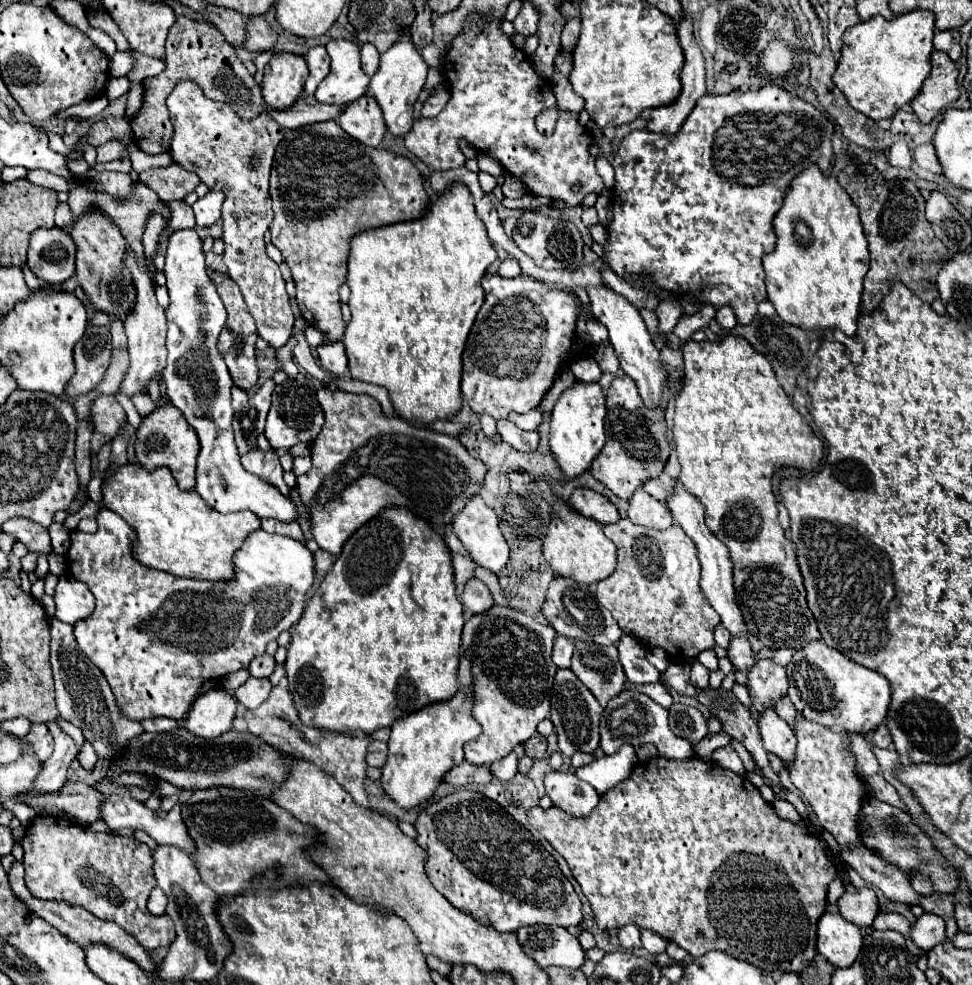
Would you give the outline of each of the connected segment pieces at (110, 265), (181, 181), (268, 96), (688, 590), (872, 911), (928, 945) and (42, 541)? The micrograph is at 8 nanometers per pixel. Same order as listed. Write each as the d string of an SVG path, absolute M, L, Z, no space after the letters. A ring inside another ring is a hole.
M89 208L83 216L79 216L79 220L75 220L71 238L75 240L75 246L77 246L75 276L81 288L85 290L85 294L91 298L97 310L125 318L135 304L135 288L133 288L131 274L121 264L121 258L127 246L119 228L111 224L111 218L107 214L99 212L97 208Z
M179 164L141 172L139 178L143 184L155 190L161 200L181 200L199 184L199 178L193 172L185 172Z
M273 52L261 82L265 104L277 110L289 108L303 94L307 76L309 68L301 54Z
M621 518L615 524L607 524L605 536L611 538L613 544L617 546L617 566L609 578L597 582L595 596L599 604L603 604L613 614L621 630L625 634L635 636L647 646L659 646L667 650L671 658L693 660L701 650L713 648L715 644L713 630L715 630L715 624L719 624L719 614L711 608L711 604L705 600L699 588L701 566L699 566L697 550L691 538L679 526L671 526L659 532L653 528L631 524L629 518Z
M847 888L847 892L839 898L837 906L839 906L839 914L857 926L871 926L875 914L879 912L875 892L867 888L863 890Z
M925 912L921 918L917 918L913 922L911 938L919 948L931 950L933 946L937 946L939 942L943 942L947 938L945 936L945 920L937 914Z
M23 518L7 520L7 524L3 526L3 534L9 534L9 536L21 540L29 550L35 550L39 554L53 552L47 528L43 528L41 524L35 524L31 520L23 520Z

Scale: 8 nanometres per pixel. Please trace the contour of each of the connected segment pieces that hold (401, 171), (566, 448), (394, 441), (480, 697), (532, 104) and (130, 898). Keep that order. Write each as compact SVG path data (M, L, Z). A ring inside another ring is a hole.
M319 122L303 126L297 130L287 130L277 146L273 168L271 168L271 200L273 200L273 224L271 242L281 250L283 260L291 268L297 286L297 304L305 322L317 328L325 340L323 344L333 344L343 338L345 322L341 318L341 302L337 288L345 282L347 274L347 252L349 240L363 228L377 228L393 222L413 220L427 208L427 192L423 186L421 172L411 164L409 158L381 150L369 148L353 140L347 132L339 128L337 122Z
M575 382L569 390L565 390L559 400L555 402L553 414L551 414L551 434L549 434L549 446L559 462L561 470L575 478L581 472L585 472L593 458L599 454L599 450L605 444L605 394L599 386L599 382Z
M321 388L317 398L325 412L325 424L315 442L311 444L313 468L309 474L297 476L297 490L303 506L309 510L309 528L313 540L321 550L329 552L333 558L341 552L345 540L367 520L371 520L385 506L405 506L413 514L419 514L433 526L443 526L453 522L471 496L477 494L483 484L485 464L467 454L459 440L449 434L431 432L425 428L415 428L409 422L397 418L385 418L381 406L375 398L367 394L349 394L341 390Z
M493 606L483 614L471 616L465 622L463 628L463 650L465 656L473 664L473 690L475 690L475 706L473 716L483 728L483 734L465 744L465 760L475 766L489 766L495 760L501 760L515 748L515 744L525 744L533 734L537 734L537 724L549 716L549 698L551 698L551 686L553 676L557 672L553 660L551 660L551 648L553 648L555 630L551 626L539 624L533 618L525 616L519 610Z
M481 14L467 16L465 28L453 38L445 54L445 76L451 98L439 116L423 120L423 124L413 124L405 136L405 146L429 168L445 171L462 166L459 140L465 138L477 152L495 156L527 192L565 200L567 208L575 208L587 194L601 194L603 190L603 180L595 170L595 156L589 152L591 134L579 122L579 114L573 112L559 112L553 136L537 132L535 116L555 106L555 96L549 84L531 68L527 56L501 30L503 20ZM575 182L583 184L577 194L571 192L571 184Z
M37 816L27 826L23 846L25 884L33 896L43 900L65 900L87 908L101 920L119 924L139 944L153 952L161 946L171 946L175 940L175 924L165 914L153 916L147 910L147 900L155 888L151 868L151 850L133 836L111 836L91 832L65 816Z

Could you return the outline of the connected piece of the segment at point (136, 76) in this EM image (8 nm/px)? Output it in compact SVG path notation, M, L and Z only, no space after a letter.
M133 52L135 60L137 60L137 68L127 76L131 82L141 82L145 80L147 76L157 76L163 68L165 68L165 62L163 60L157 60L157 58L149 58L149 56L141 56L137 52Z

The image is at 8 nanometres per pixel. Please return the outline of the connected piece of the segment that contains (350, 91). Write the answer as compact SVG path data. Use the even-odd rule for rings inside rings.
M331 40L327 44L331 72L319 84L315 98L323 104L347 106L367 92L369 78L359 64L359 44L351 40Z

